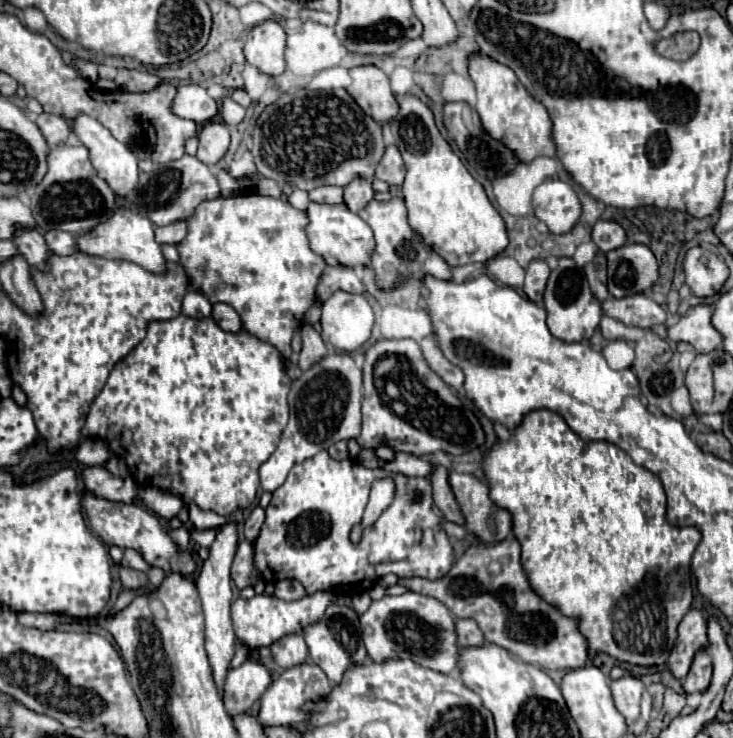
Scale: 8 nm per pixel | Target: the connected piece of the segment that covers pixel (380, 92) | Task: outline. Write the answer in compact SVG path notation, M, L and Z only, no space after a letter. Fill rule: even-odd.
M357 66L349 70L353 82L347 92L355 98L355 102L377 122L389 122L397 116L397 100L391 94L389 78L377 66Z

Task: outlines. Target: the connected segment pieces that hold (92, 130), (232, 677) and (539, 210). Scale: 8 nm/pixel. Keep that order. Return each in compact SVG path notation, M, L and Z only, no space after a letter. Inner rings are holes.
M77 114L77 118L73 118L71 130L81 140L81 144L89 150L89 160L93 162L93 168L97 170L97 174L111 186L115 194L125 196L129 190L137 188L137 174L139 174L137 156L127 144L115 140L107 128L103 128L95 118L87 114Z
M243 662L239 668L233 668L227 676L225 682L225 708L229 714L241 714L247 712L265 692L265 688L271 684L271 672L269 668L265 668L261 662Z
M563 180L539 184L533 192L533 206L535 216L543 220L553 234L569 232L581 216L581 202L575 190Z

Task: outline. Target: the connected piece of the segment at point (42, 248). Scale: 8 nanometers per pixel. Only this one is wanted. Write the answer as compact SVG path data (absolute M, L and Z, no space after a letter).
M33 228L33 230L17 230L17 234L13 234L11 242L17 246L17 252L35 268L39 270L47 270L47 258L49 258L49 248L43 240L43 234Z

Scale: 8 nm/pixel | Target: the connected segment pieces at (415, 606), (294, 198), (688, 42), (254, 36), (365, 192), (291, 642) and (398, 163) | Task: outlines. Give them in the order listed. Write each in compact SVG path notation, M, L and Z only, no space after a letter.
M405 592L399 596L383 596L373 600L369 610L361 616L363 642L367 654L375 662L385 662L389 658L409 658L419 666L449 674L457 668L457 634L455 620L449 610L435 598Z
M293 190L293 194L289 196L289 204L297 210L305 210L309 206L309 196L305 190Z
M677 32L671 38L665 38L657 44L657 52L675 58L675 60L687 60L699 50L699 34L697 32Z
M267 20L247 34L245 58L265 74L281 74L285 70L285 30L279 22Z
M365 178L353 180L349 186L345 186L345 204L351 212L359 212L367 206L367 202L373 200L373 188L371 182Z
M287 634L285 638L279 638L277 642L273 642L273 646L269 646L269 648L271 648L273 660L283 670L301 664L307 658L307 646L305 646L301 634Z
M387 146L381 162L377 164L375 178L387 182L389 186L401 186L405 178L405 164L397 146Z

